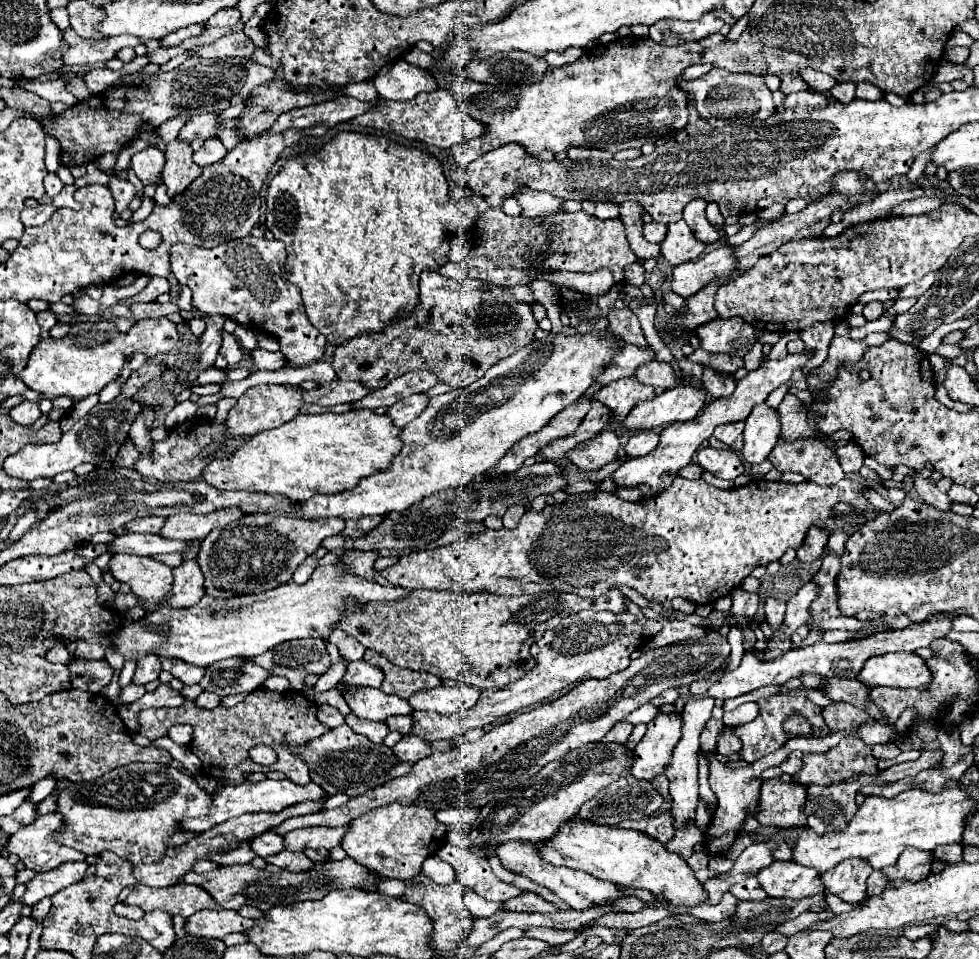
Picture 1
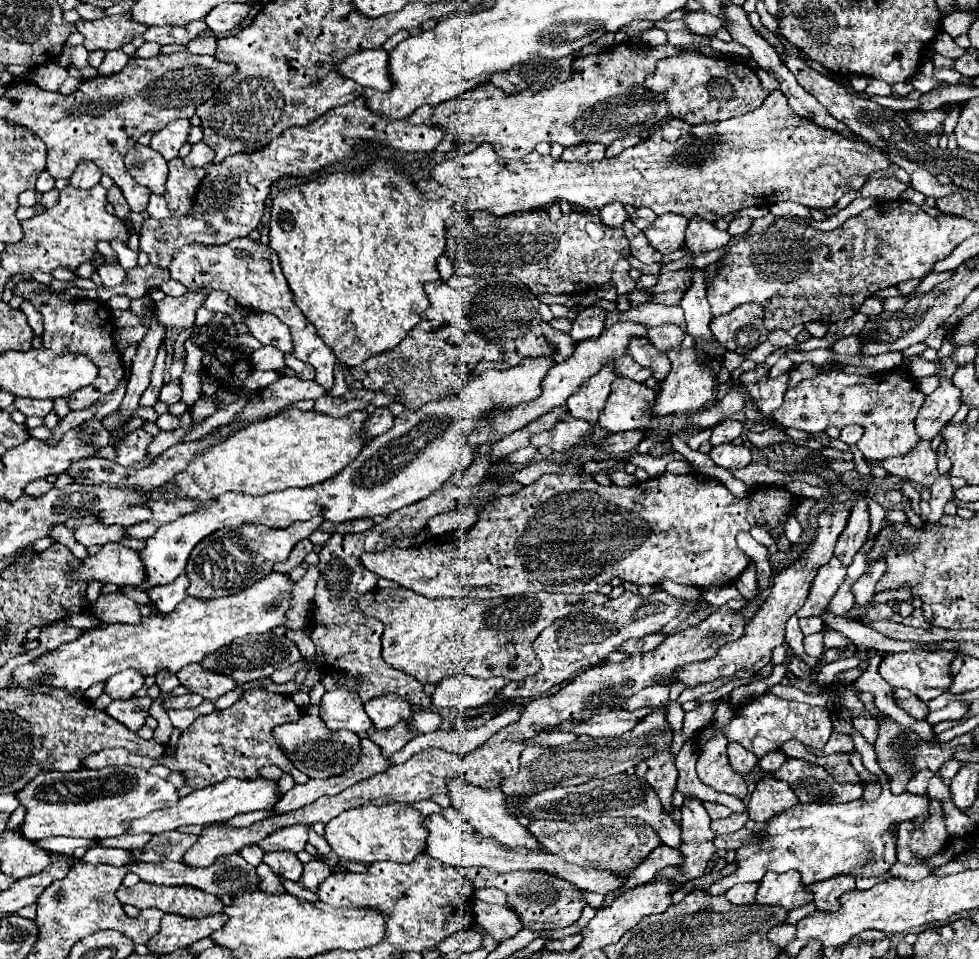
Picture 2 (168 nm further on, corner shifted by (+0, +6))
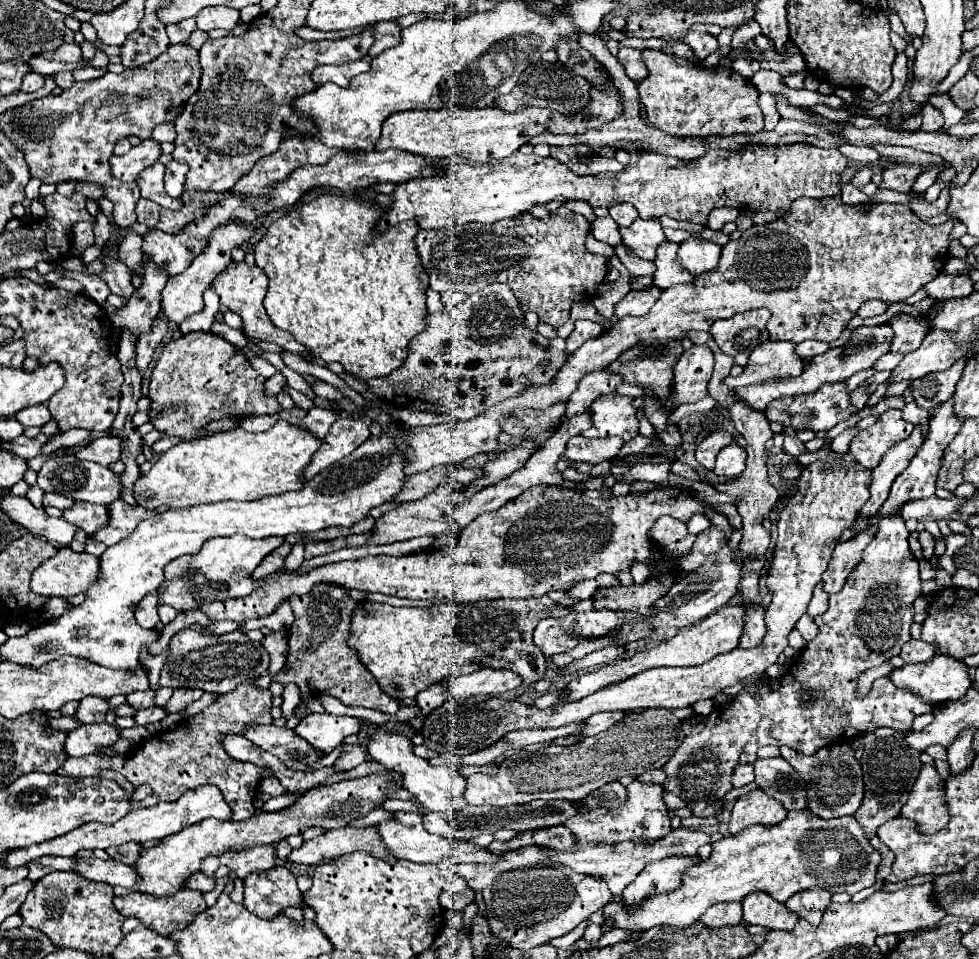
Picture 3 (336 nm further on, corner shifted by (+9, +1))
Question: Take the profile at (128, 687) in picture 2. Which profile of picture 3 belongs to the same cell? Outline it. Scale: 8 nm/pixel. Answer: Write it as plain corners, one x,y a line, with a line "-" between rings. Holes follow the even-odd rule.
89,695
79,703
79,709
75,713
75,717
85,725
85,723
103,723
105,721
105,713
109,711
109,699
97,697
97,695

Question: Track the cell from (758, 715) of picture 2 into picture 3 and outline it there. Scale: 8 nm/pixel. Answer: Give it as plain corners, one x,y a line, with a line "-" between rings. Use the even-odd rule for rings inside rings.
953,397
945,403
939,403
931,411
929,421
929,437
919,447
917,455
907,465
907,471
899,475
891,487
891,493
887,501
879,509
879,519
875,521
877,533
873,541
863,551
863,561
851,571
847,583
837,595
829,595
829,609
815,617
815,623
819,627
819,635
805,645
801,651
801,657
795,659
795,665
789,669
787,675
781,677
781,689
769,691
765,685
759,683
757,677
745,679
745,689
733,697
733,701
727,707
715,707
709,715
693,715
691,719
683,719
681,727
685,733
683,743
675,751
675,755
663,765
667,771
667,781
663,787
683,801
687,801
687,807
697,817
715,817
721,813
721,799
727,791
731,791
731,771
739,763
753,763
755,753
765,745
787,745
803,755
815,755
817,749
831,745
841,739
851,739
865,731
875,731
879,727
891,727
897,731
911,731
911,723
917,715
931,713
931,705
921,701
917,695
911,695
911,691
899,691
889,679
877,679
873,683
873,689
865,697
855,697
857,677
859,673
867,671
873,665
881,665
883,661
891,659
893,655
899,655
901,647
911,639
909,627
913,623
913,601
919,597
921,591
921,579
919,579
919,563
913,559
913,553
909,549
907,537
909,531
905,529
905,523
899,515
901,507
907,501
913,499
927,499
935,491
935,475
941,467
943,449
953,441
953,437
959,433
963,425
963,417
955,415
953,411

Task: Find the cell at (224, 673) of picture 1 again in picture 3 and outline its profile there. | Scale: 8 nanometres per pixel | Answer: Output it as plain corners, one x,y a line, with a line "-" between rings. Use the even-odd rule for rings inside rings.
179,687
173,691
173,697
169,699
169,703
165,705
167,713
177,713
183,711
185,707
189,707
193,701
197,701
203,695
201,689
187,689
187,687

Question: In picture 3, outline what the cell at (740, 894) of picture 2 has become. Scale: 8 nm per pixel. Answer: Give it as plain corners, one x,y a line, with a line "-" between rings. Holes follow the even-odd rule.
717,903
709,907
701,917
701,923
705,923
707,927
725,927
735,925
739,921
741,921
741,903

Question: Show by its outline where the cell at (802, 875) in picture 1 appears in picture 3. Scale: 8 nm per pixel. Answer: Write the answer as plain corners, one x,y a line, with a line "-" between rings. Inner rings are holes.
753,891
741,901
741,905
743,905
743,921
747,925
791,931
799,921
799,917
795,917
793,911
787,911
783,903
777,903
765,891

